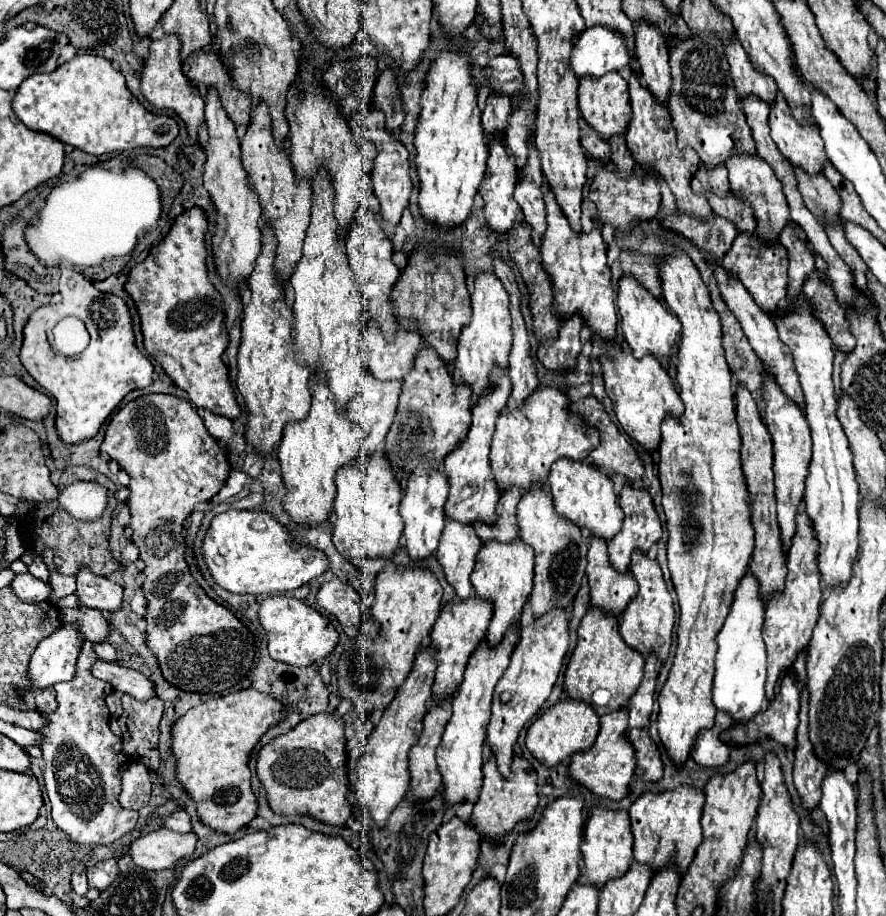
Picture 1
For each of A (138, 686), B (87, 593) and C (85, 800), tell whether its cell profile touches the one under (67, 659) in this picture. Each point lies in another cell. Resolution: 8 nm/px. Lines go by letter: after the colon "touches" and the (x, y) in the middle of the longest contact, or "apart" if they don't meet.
A: apart
B: apart
C: touches (74, 667)

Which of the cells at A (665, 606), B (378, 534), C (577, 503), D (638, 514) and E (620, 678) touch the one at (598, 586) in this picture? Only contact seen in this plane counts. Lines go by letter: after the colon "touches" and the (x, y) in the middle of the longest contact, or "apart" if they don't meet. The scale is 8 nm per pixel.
A: touches (635, 594)
B: apart
C: touches (599, 538)
D: touches (611, 564)
E: touches (605, 612)

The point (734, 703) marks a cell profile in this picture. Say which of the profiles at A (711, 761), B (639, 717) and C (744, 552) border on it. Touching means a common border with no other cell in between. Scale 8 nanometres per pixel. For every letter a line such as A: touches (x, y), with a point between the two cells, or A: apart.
A: touches (726, 714)
B: apart
C: touches (717, 644)

